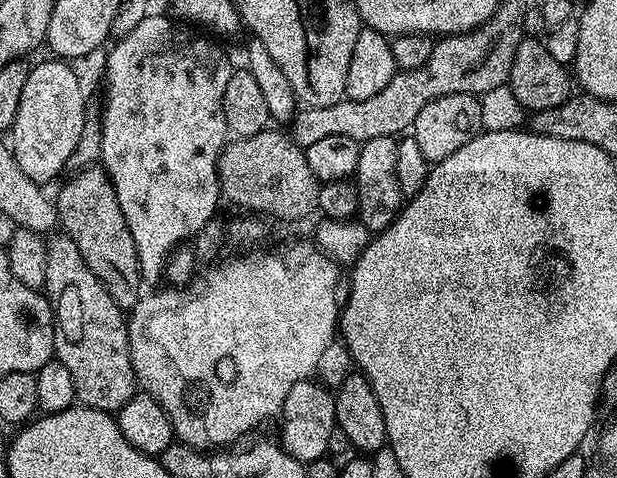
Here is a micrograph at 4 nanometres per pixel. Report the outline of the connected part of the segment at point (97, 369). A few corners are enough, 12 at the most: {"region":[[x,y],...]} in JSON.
{"region":[[49,237],[54,355],[79,405],[116,414],[136,381],[123,309]]}

